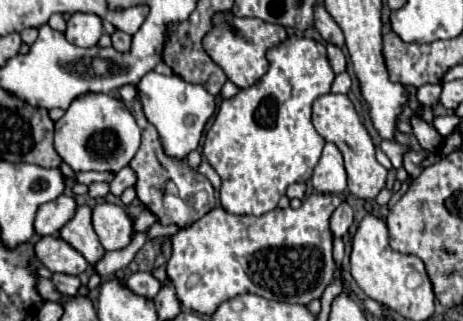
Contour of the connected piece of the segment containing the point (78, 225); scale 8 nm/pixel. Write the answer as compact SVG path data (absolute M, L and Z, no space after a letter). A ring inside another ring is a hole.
M80 206L74 218L60 230L60 238L76 248L90 264L96 264L106 250L102 248L94 228L92 228L92 208Z

